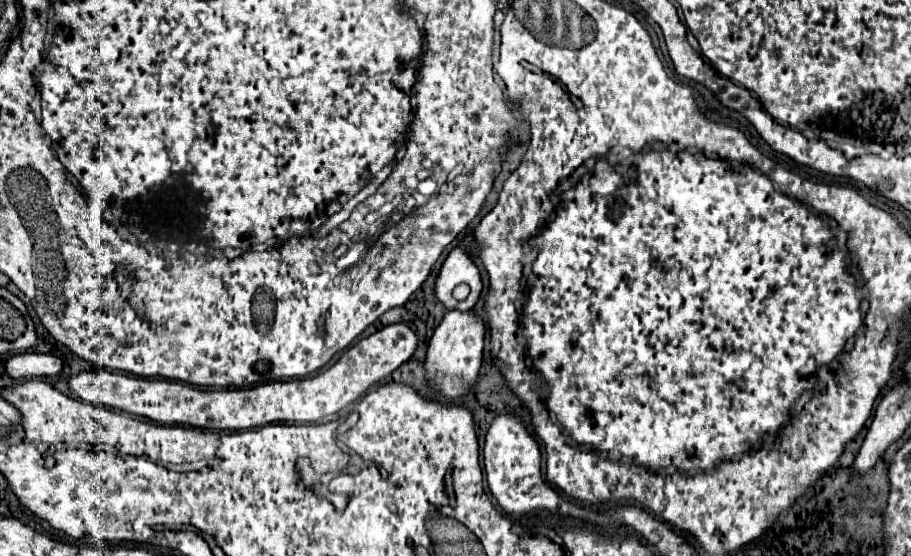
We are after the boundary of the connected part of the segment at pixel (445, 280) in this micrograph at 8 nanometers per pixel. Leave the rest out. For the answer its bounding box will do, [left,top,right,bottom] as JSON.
[436,248,482,310]

